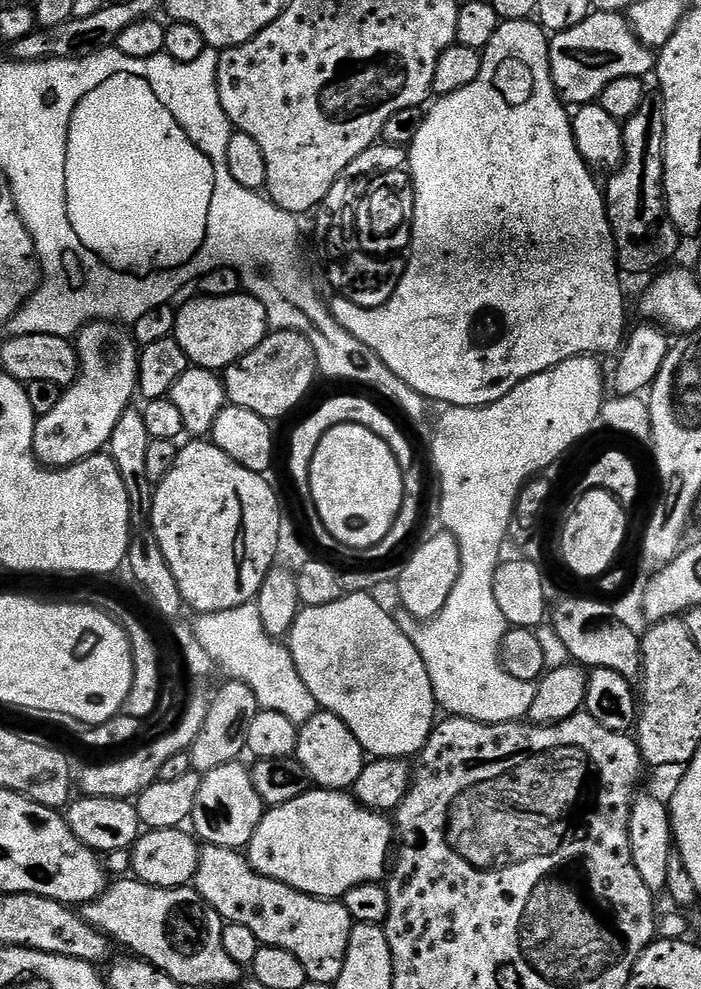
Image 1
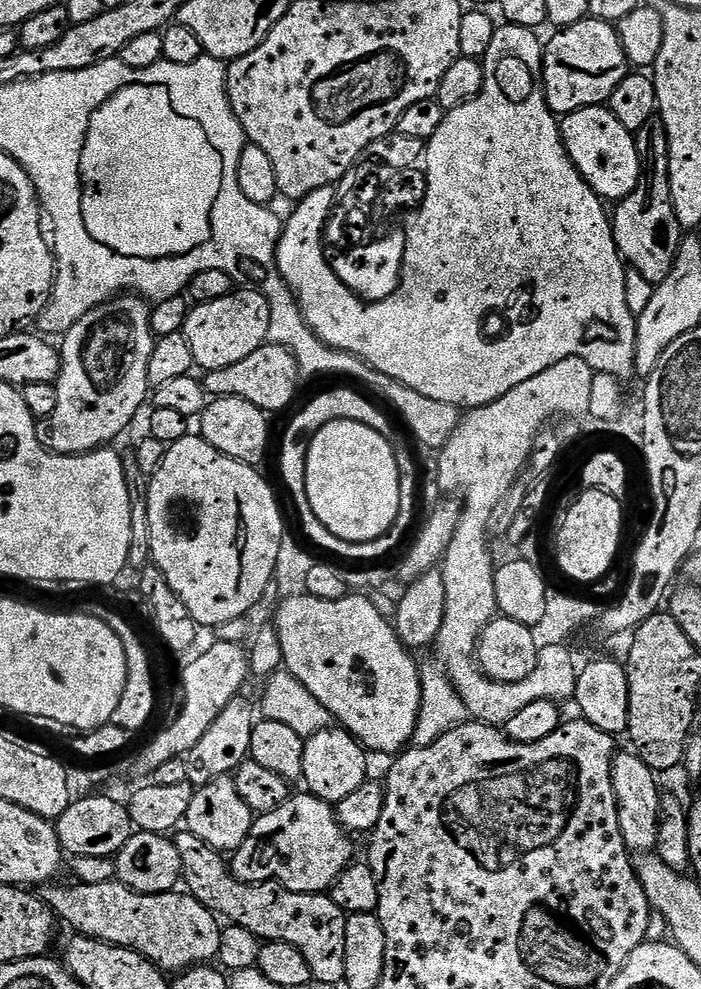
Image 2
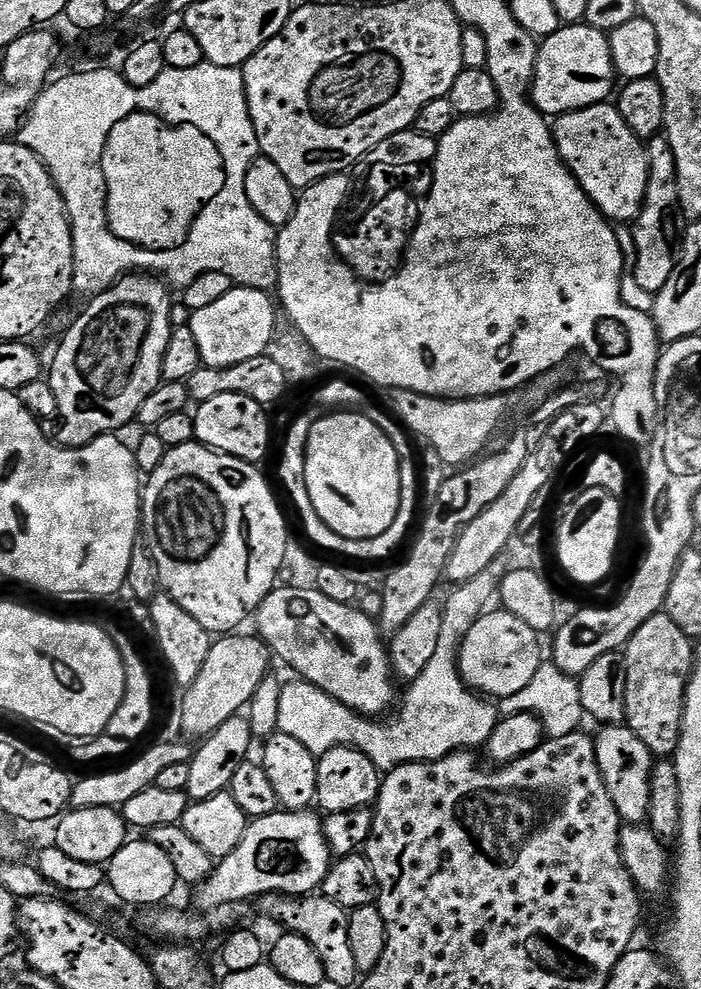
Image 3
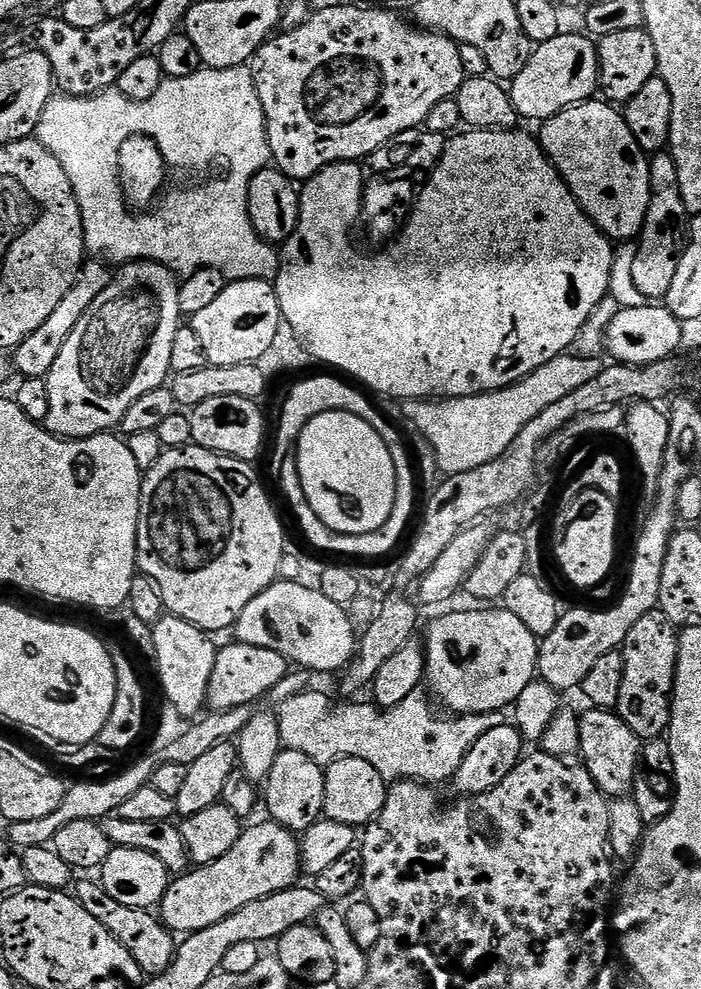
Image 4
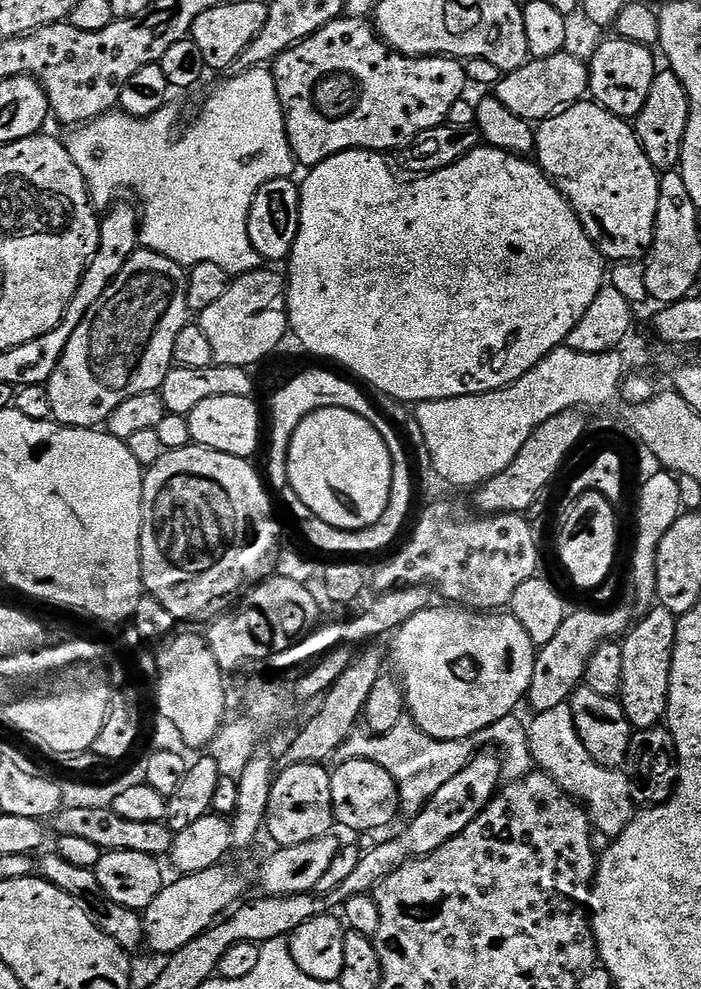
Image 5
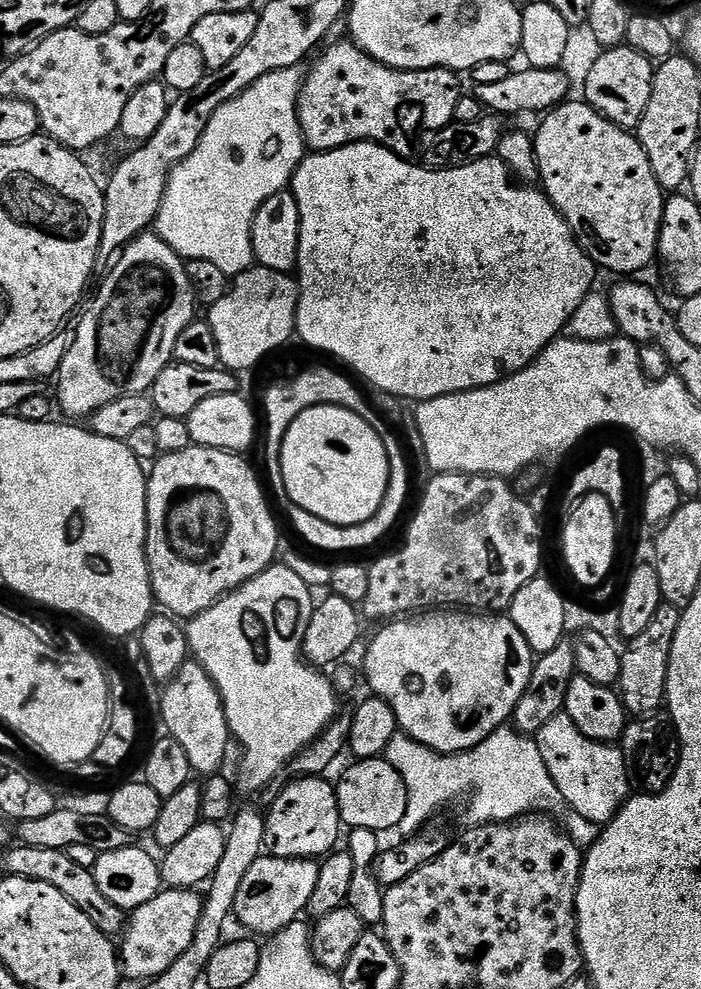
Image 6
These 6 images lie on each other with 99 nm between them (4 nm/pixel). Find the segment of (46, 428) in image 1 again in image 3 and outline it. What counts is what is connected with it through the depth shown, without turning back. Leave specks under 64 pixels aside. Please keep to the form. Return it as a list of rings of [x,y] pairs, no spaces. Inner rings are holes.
[[[125,274],[105,292],[91,297],[81,316],[67,325],[64,341],[52,360],[52,373],[46,376],[58,398],[60,429],[55,439],[69,450],[89,444],[100,436],[119,433],[136,420],[138,410],[150,394],[162,383],[162,354],[174,327],[172,296],[169,285],[152,274]]]

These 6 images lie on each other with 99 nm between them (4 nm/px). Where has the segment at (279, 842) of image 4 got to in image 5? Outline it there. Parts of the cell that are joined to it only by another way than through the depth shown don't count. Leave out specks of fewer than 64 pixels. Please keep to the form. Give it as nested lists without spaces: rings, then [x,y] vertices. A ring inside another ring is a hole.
[[[217,866],[189,876],[181,875],[176,878],[180,880],[173,884],[172,881],[165,883],[154,902],[150,902],[150,906],[142,912],[147,947],[152,947],[156,952],[164,952],[163,954],[176,952],[186,946],[186,942],[198,938],[207,928],[217,923],[218,917],[227,913],[241,899],[239,896],[244,892],[244,884],[240,881],[239,874],[232,868],[224,867]]]

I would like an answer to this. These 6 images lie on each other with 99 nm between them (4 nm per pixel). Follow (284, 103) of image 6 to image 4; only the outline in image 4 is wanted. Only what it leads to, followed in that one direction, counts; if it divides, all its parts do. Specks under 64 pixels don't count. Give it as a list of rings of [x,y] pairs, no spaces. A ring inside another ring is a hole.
[[[242,64],[233,68],[205,68],[202,66],[194,74],[186,74],[186,78],[165,78],[162,86],[158,86],[157,92],[154,93],[154,98],[146,98],[146,102],[126,98],[118,90],[99,92],[93,96],[56,94],[48,101],[46,110],[42,110],[42,118],[38,122],[34,136],[42,146],[46,146],[46,150],[50,150],[58,158],[58,162],[62,162],[62,170],[66,170],[66,178],[70,178],[70,186],[74,190],[80,213],[84,219],[84,246],[89,253],[99,254],[109,261],[153,260],[155,264],[166,266],[180,278],[203,268],[218,270],[228,282],[233,280],[275,281],[276,276],[280,273],[280,252],[277,245],[268,243],[257,234],[248,213],[250,182],[254,174],[269,167],[272,158],[270,142],[266,134],[262,98],[258,98],[251,67]]]

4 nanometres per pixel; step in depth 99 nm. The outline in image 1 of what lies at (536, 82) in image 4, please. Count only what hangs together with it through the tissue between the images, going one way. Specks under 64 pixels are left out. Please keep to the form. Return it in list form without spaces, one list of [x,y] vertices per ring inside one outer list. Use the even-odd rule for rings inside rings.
[[[593,11],[578,26],[557,32],[548,45],[552,81],[561,101],[568,106],[583,106],[599,101],[602,90],[614,78],[647,77],[655,69],[657,57],[632,32],[619,12]]]

